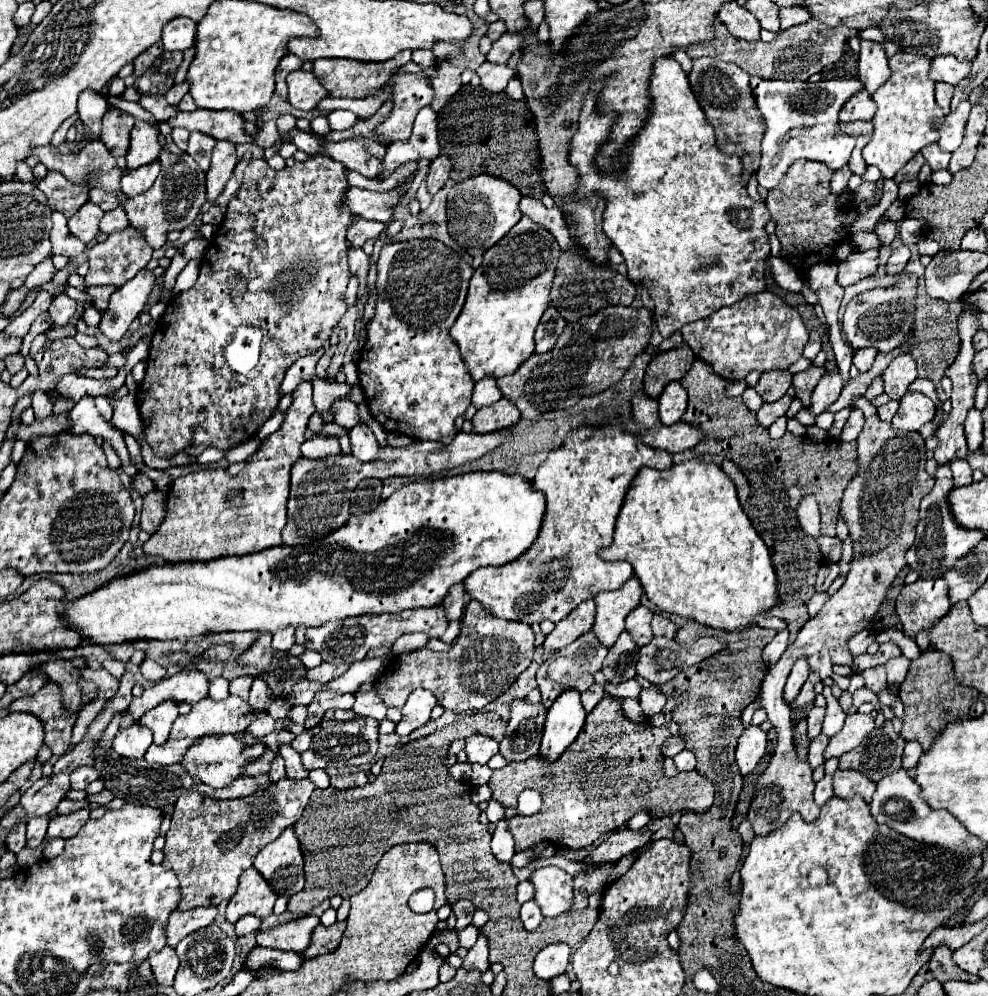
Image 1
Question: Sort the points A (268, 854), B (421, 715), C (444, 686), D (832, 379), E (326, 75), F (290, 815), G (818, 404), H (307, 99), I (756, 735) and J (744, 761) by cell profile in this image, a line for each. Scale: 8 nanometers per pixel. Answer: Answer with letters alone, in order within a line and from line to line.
A
B
C
D G
E
F
H
I J

